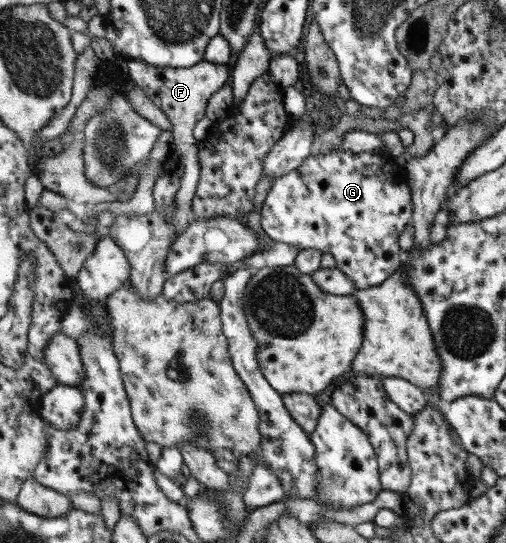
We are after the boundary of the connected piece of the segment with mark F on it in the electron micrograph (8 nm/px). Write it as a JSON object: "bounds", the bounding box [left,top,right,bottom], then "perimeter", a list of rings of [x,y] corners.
{"bounds":[127,59,232,236],"perimeter":[[[141,59],[127,61],[128,73],[137,86],[143,90],[149,99],[171,120],[179,160],[183,165],[184,175],[182,185],[176,194],[176,202],[179,202],[179,214],[175,216],[176,232],[183,236],[195,219],[192,202],[197,192],[201,176],[201,165],[198,161],[198,141],[193,138],[195,124],[206,116],[206,109],[211,98],[219,90],[232,81],[232,65],[214,63],[205,59],[199,65],[190,67],[166,67],[155,66]]]}

